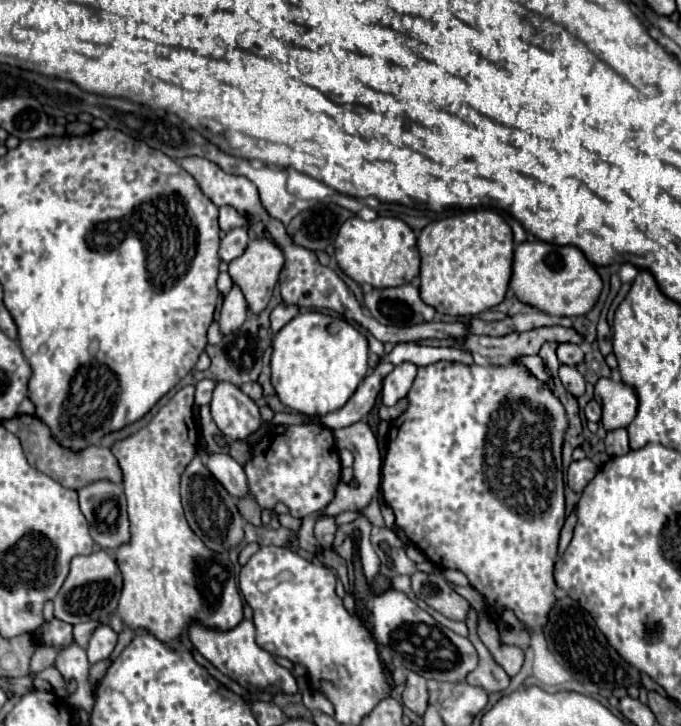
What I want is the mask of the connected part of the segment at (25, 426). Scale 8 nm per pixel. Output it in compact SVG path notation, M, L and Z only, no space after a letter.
M13 416L9 420L3 422L5 428L9 432L15 432L17 438L21 440L21 446L25 450L25 456L29 460L29 464L37 470L41 470L43 474L47 474L49 478L53 478L55 482L59 482L61 486L65 488L71 488L71 490L81 490L85 488L85 484L93 484L97 480L109 480L109 482L115 482L115 484L121 484L123 482L123 472L117 464L117 458L113 456L113 452L109 448L103 448L103 446L89 446L87 450L75 454L67 448L61 448L53 438L51 438L51 432L49 428L37 420L35 416Z

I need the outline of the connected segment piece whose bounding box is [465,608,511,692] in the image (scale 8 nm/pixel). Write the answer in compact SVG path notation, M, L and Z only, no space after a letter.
M473 608L469 610L469 616L467 616L465 624L469 626L469 640L473 642L473 646L477 648L477 654L479 654L479 666L473 672L469 672L467 682L473 684L473 686L483 686L487 692L503 692L503 690L507 690L511 678L507 676L507 672L499 664L495 664L491 652L477 638L477 632L475 632L477 612Z

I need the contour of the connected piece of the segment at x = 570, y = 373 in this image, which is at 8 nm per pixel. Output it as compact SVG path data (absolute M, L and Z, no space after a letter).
M561 366L559 368L559 378L565 386L567 392L571 392L573 396L581 396L585 392L585 380L581 376L581 372L575 366Z

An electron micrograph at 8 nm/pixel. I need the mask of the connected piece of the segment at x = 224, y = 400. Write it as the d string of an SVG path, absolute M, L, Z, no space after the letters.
M217 382L211 400L211 416L219 430L233 440L245 440L261 426L257 404L229 382Z

